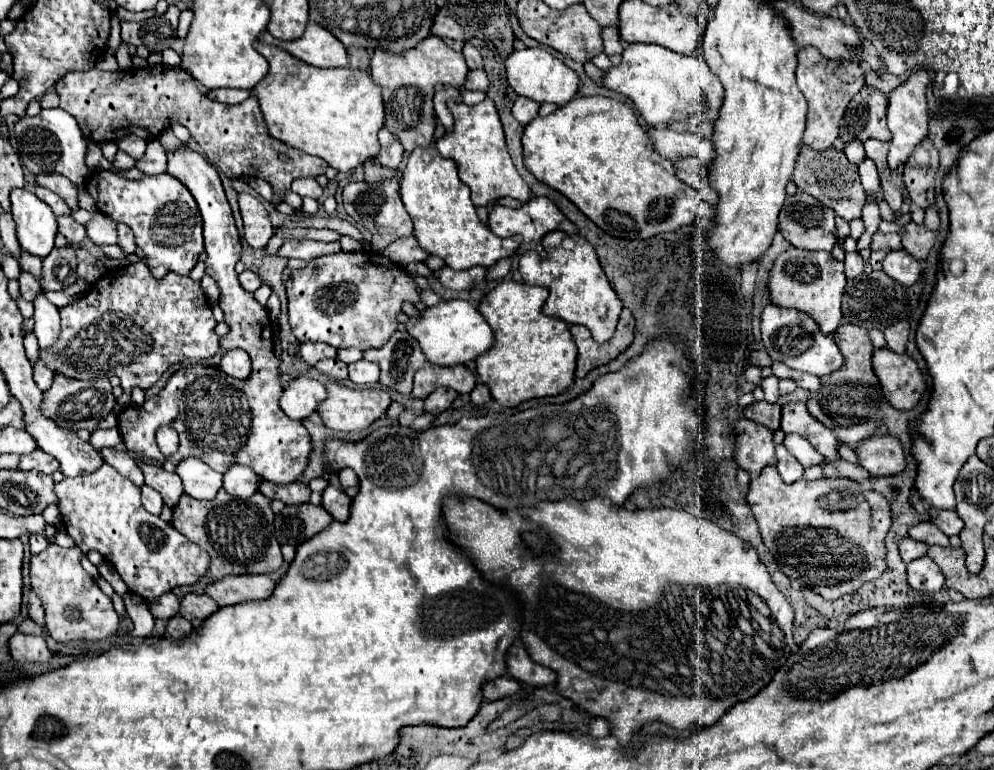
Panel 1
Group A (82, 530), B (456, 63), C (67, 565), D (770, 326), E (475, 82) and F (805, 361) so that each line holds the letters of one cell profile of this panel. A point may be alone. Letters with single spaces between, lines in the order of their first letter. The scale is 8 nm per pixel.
A
B
C
D F
E

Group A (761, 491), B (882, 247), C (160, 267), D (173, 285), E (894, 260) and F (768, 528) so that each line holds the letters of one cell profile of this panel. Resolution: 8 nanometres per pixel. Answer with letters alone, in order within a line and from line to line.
A F
B
C
D
E

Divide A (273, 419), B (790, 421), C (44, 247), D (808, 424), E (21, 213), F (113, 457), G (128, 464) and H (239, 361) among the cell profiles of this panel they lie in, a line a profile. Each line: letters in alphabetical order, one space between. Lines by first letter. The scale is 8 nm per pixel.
A
B D
C E
F G
H

